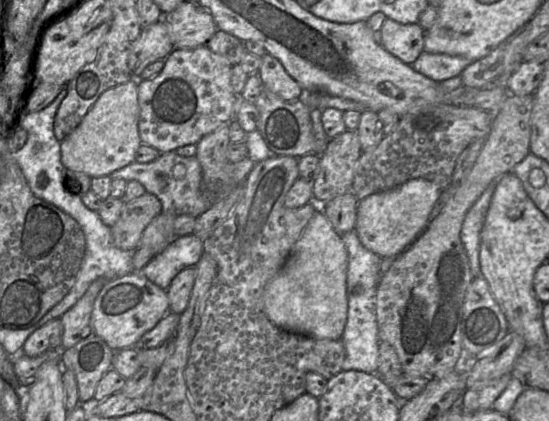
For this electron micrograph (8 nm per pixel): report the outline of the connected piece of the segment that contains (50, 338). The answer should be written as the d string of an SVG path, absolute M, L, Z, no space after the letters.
M53 319L35 330L25 341L21 354L37 357L50 349L61 349L63 326L60 319Z

